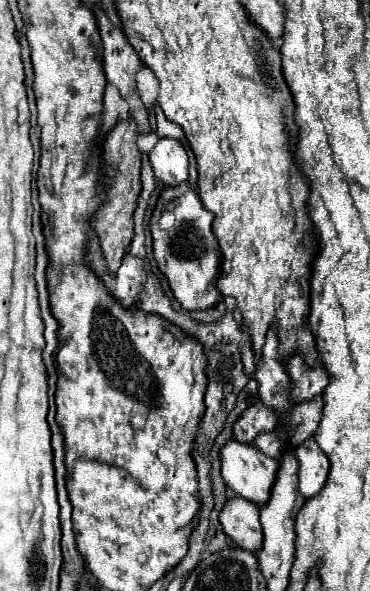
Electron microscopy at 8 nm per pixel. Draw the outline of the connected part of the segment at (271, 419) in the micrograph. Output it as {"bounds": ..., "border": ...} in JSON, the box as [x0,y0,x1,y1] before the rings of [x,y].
{"bounds":[233,400,277,444],"border":[[[261,400],[249,406],[233,426],[233,438],[243,444],[251,444],[261,432],[271,432],[277,426],[277,414]]]}

